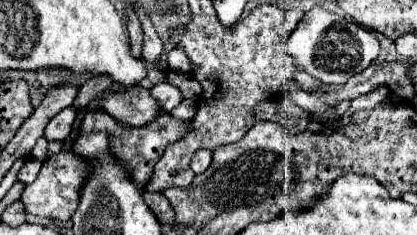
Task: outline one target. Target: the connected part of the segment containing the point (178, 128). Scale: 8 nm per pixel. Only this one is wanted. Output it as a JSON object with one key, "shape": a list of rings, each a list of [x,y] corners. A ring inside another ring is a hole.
{"shape":[[[88,112],[82,120],[82,126],[80,126],[80,132],[92,132],[92,130],[106,130],[112,134],[112,150],[118,158],[122,158],[134,172],[134,178],[140,186],[144,186],[152,172],[154,172],[154,166],[156,162],[160,160],[160,156],[164,154],[166,146],[168,144],[174,144],[178,140],[182,140],[188,132],[190,132],[192,124],[186,124],[184,120],[178,120],[170,114],[162,114],[154,124],[150,126],[142,126],[142,128],[122,128],[110,114],[106,112]]]}

